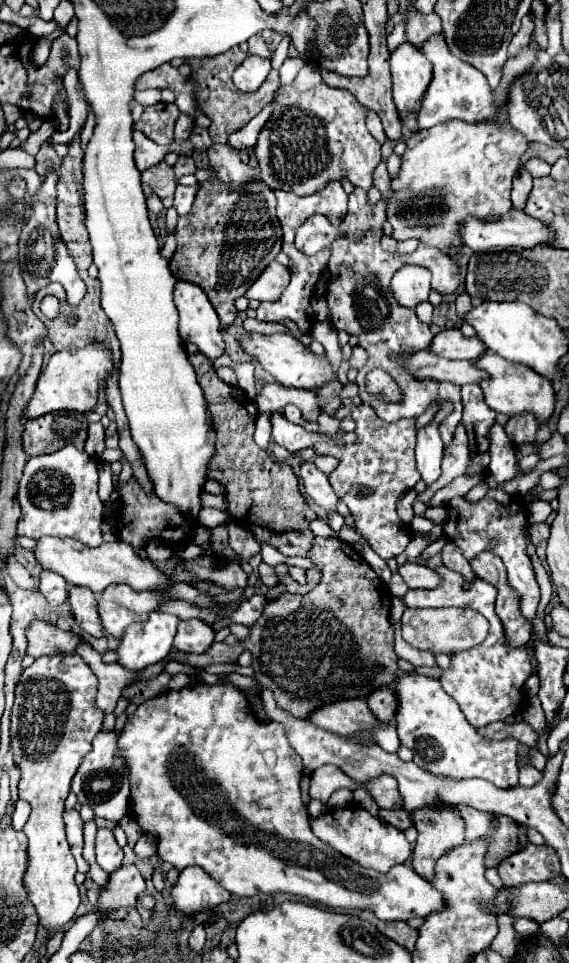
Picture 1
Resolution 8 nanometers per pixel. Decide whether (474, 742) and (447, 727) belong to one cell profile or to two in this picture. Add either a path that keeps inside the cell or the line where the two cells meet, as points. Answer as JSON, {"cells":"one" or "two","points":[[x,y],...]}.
{"cells":"one","points":[[461,734]]}

